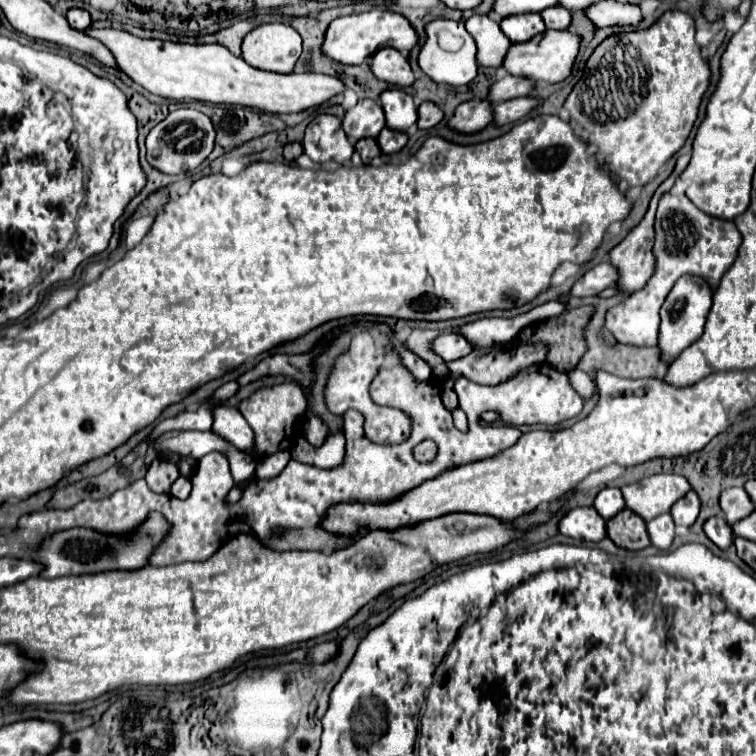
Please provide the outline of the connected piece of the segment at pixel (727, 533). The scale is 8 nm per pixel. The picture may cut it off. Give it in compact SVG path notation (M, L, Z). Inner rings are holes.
M709 518L705 524L703 524L703 530L707 534L707 538L719 546L721 550L729 548L731 542L733 542L733 532L731 532L731 526L723 520L723 518Z

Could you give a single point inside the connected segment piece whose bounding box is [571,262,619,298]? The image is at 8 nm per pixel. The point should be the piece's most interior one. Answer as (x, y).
(603, 276)

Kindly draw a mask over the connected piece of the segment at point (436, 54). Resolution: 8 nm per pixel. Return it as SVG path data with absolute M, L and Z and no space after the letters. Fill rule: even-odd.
M433 20L433 22L429 22L429 24L425 26L425 34L427 34L427 38L425 38L425 44L421 46L421 52L419 52L419 60L417 60L417 62L419 62L419 68L421 68L433 82L437 82L437 84L449 84L449 86L465 86L465 84L469 84L469 82L477 76L479 64L477 64L477 58L475 58L475 54L477 54L475 40L473 40L471 34L465 30L463 22L455 22L455 20ZM443 28L447 28L447 30L451 30L453 34L459 34L459 36L465 38L465 46L463 46L457 54L445 52L445 50L441 50L441 48L437 46L437 32L443 30Z

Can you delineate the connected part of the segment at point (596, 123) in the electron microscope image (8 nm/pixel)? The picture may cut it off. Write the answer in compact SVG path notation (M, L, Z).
M669 10L645 30L619 32L605 38L585 62L583 78L573 86L565 108L571 118L587 130L589 144L595 144L599 154L603 154L609 172L617 174L629 186L645 186L689 138L709 80L711 68L695 42L695 20L681 10Z

